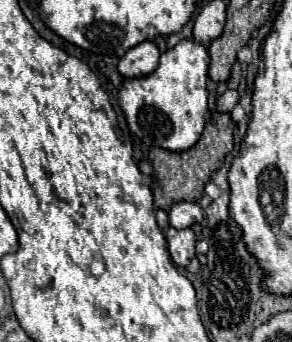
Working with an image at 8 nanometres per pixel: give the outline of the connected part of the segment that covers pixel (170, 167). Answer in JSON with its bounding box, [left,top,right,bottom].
[150,113,234,209]

